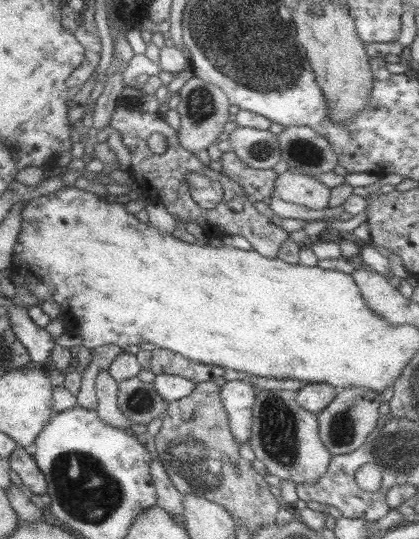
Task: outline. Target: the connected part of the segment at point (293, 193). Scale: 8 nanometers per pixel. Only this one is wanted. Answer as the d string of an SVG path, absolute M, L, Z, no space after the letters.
M287 171L274 183L274 194L287 203L307 207L309 210L329 208L330 188L305 173Z

